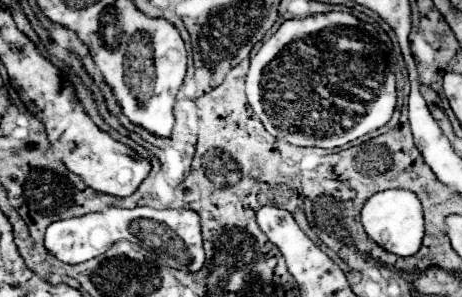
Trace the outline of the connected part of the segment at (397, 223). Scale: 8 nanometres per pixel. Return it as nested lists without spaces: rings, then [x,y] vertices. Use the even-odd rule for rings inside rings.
[[[387,189],[379,191],[367,199],[361,211],[361,223],[367,235],[385,251],[395,253],[399,257],[411,257],[419,251],[423,241],[423,207],[419,197],[409,189]]]

